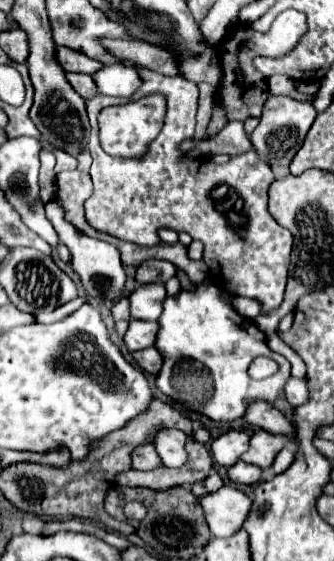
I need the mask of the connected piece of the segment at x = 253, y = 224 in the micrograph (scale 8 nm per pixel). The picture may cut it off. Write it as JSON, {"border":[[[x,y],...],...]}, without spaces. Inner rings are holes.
{"border":[[[134,66],[143,84],[131,98],[109,97],[99,94],[89,100],[87,112],[91,122],[91,140],[89,140],[89,152],[93,156],[91,164],[91,178],[93,178],[93,194],[85,202],[85,220],[103,234],[109,234],[119,240],[127,240],[139,246],[155,246],[159,242],[157,228],[167,226],[173,230],[185,230],[191,234],[191,238],[197,238],[205,244],[203,260],[209,266],[209,274],[215,284],[223,286],[223,290],[229,290],[235,296],[247,296],[257,300],[263,306],[263,312],[273,310],[281,304],[284,298],[285,284],[287,284],[287,270],[289,270],[289,256],[291,256],[291,244],[293,236],[283,226],[277,224],[277,220],[267,210],[267,190],[271,186],[273,172],[269,164],[265,164],[255,152],[247,152],[241,156],[231,158],[225,164],[213,164],[205,158],[197,160],[185,160],[183,152],[177,150],[179,142],[193,136],[195,130],[195,112],[197,112],[197,100],[199,90],[197,84],[187,82],[181,76],[163,76],[157,72],[151,72],[147,68]],[[159,92],[167,100],[167,114],[165,124],[159,132],[159,136],[147,146],[145,158],[109,158],[99,144],[99,128],[97,128],[97,116],[99,110],[112,105],[125,104],[131,100],[138,100],[147,95]]]}

